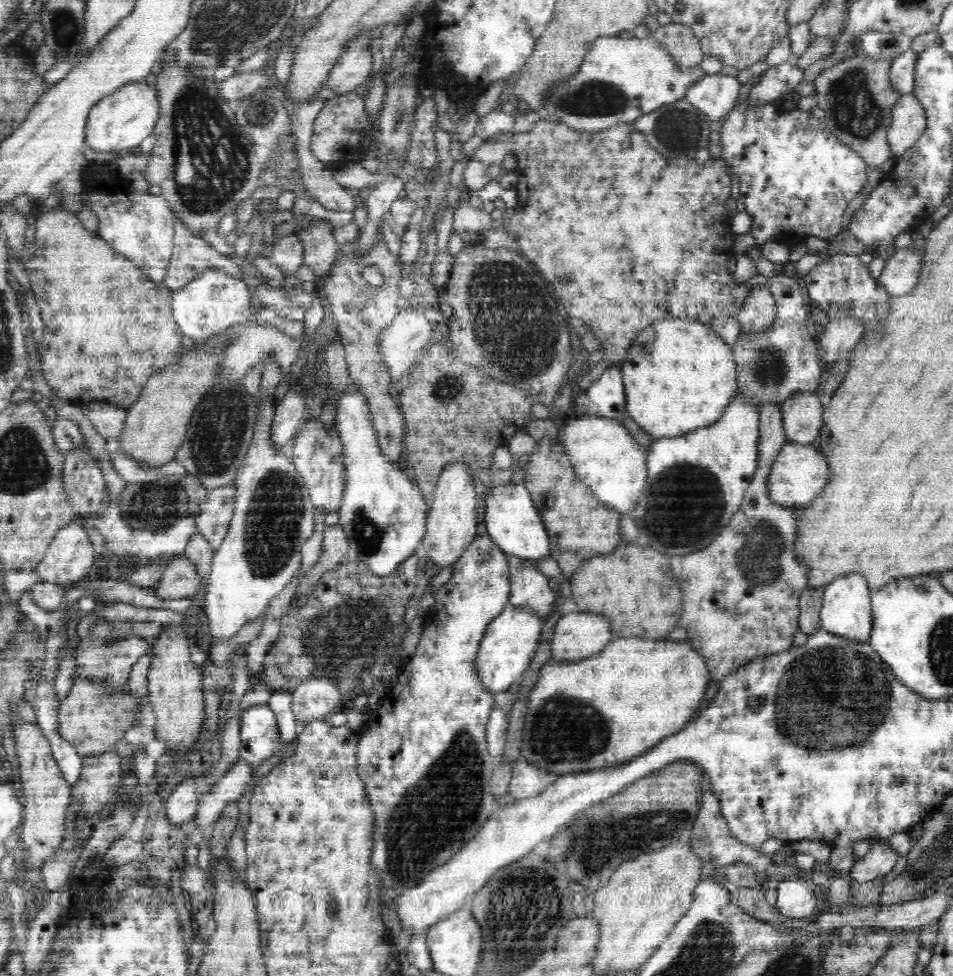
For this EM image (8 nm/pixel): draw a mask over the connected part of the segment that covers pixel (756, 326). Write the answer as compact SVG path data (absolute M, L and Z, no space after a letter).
M773 283L765 285L762 289L760 287L751 288L747 292L746 302L743 302L740 308L740 314L737 316L741 329L752 329L752 331L761 331L767 329L773 318L775 317L776 297Z

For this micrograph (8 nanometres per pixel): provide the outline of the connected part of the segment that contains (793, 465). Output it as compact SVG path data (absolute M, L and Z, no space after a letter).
M786 442L776 461L773 462L768 476L770 497L787 507L808 504L808 500L818 498L826 482L829 482L830 472L828 470L830 470L830 464L824 453L815 450L812 445L800 446Z

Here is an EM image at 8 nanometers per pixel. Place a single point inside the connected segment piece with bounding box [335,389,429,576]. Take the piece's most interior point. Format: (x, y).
(383, 516)

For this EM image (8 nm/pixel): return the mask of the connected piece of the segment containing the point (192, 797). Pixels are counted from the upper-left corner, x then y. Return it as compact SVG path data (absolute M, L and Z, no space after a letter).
M200 777L186 778L174 788L174 792L167 800L165 815L168 823L176 827L182 827L186 822L192 822L198 806L196 787Z

